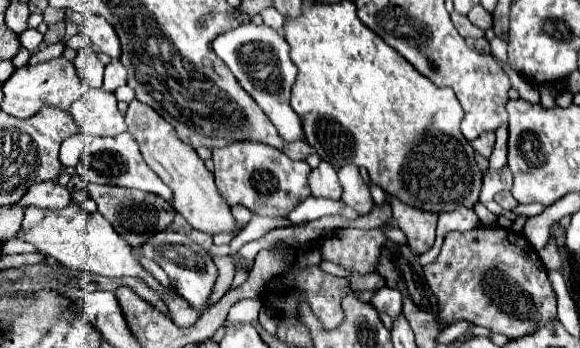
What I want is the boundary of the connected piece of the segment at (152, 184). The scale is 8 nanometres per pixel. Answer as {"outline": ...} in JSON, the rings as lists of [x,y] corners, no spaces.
{"outline":[[[123,132],[115,138],[93,138],[91,146],[85,150],[85,154],[81,156],[81,160],[77,164],[77,174],[83,178],[83,182],[135,188],[135,190],[157,194],[167,202],[173,202],[171,188],[167,188],[165,182],[147,166],[147,162],[141,156],[139,144],[135,142],[135,138],[129,132]]]}

